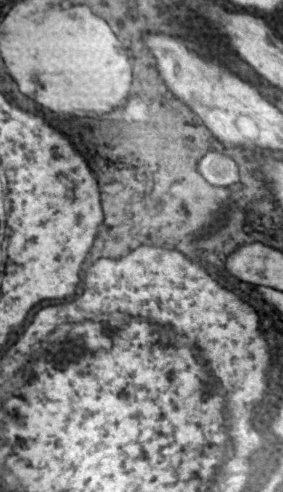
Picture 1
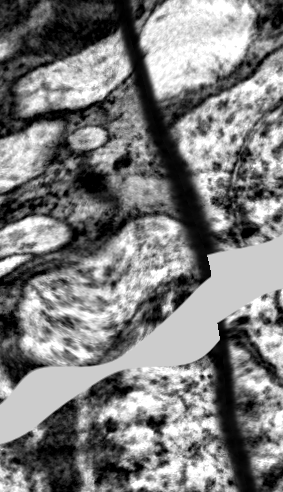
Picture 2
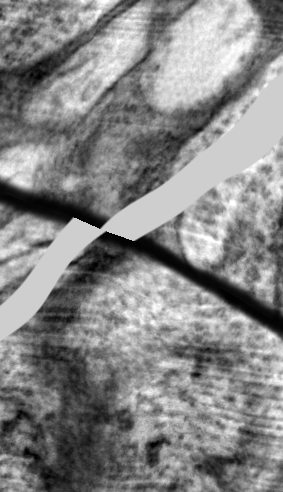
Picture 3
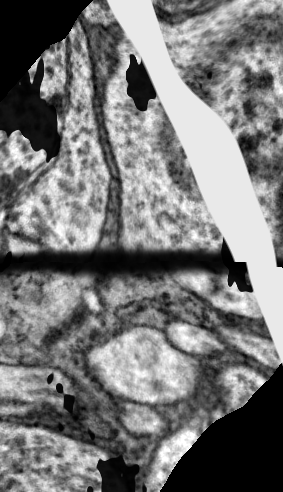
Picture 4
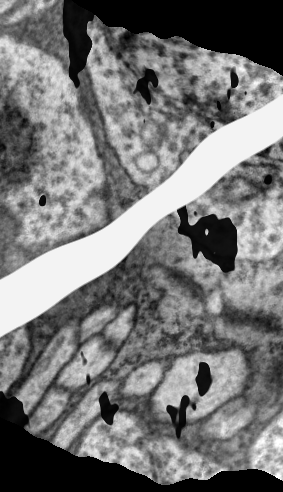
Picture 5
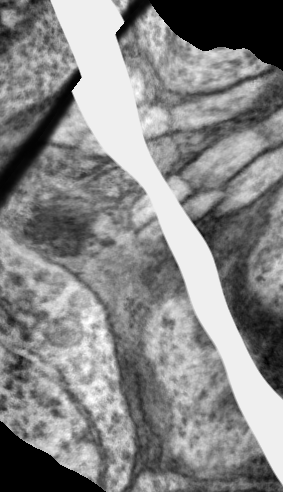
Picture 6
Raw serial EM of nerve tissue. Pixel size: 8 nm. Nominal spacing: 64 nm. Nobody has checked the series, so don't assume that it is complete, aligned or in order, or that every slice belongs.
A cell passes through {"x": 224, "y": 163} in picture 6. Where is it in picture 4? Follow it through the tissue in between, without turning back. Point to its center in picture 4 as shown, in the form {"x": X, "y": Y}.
{"x": 233, "y": 296}

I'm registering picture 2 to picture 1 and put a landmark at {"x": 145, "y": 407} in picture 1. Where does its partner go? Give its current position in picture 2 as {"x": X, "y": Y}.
{"x": 174, "y": 404}

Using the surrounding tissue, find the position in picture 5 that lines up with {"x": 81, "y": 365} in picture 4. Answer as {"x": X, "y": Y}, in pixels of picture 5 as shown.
{"x": 244, "y": 363}

